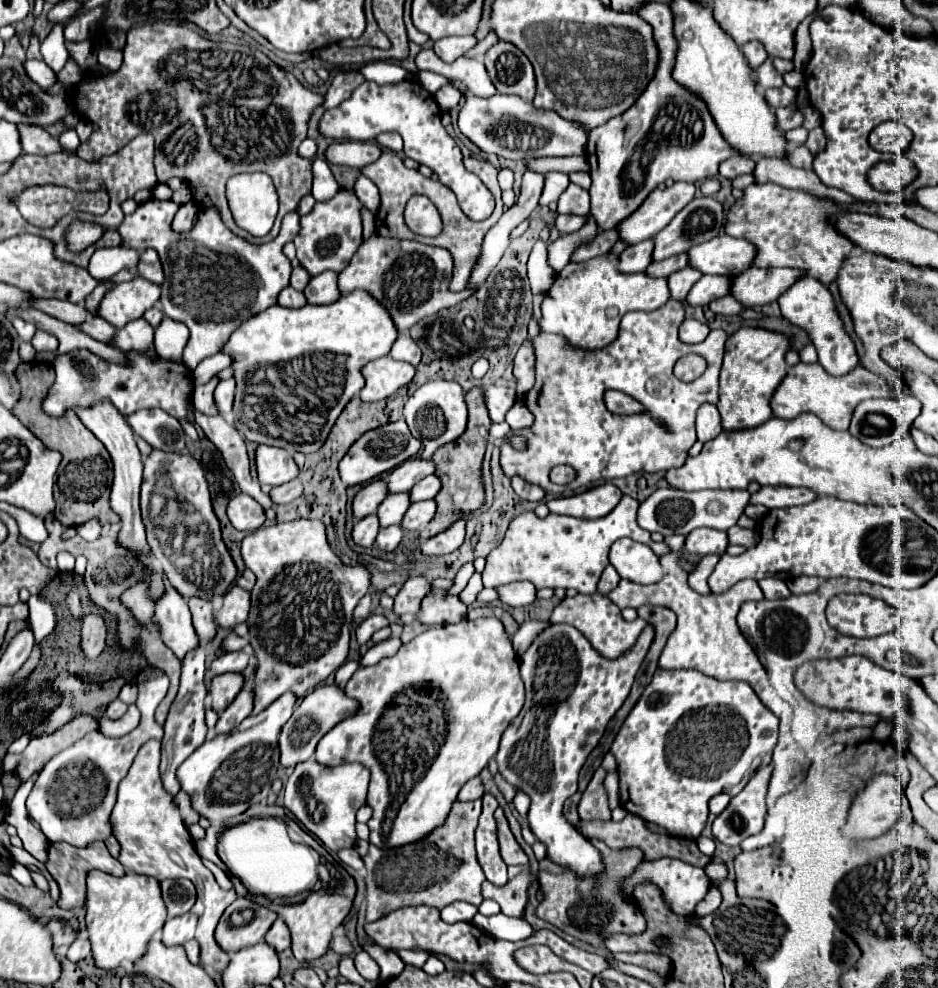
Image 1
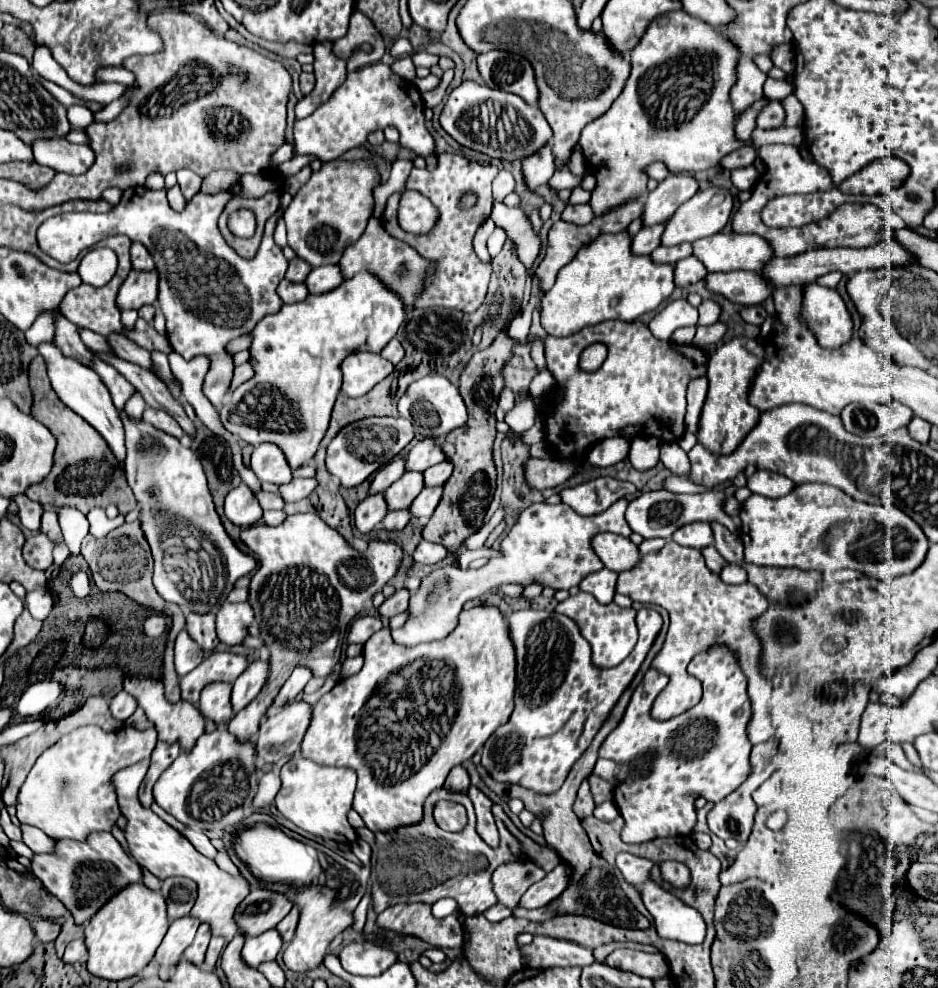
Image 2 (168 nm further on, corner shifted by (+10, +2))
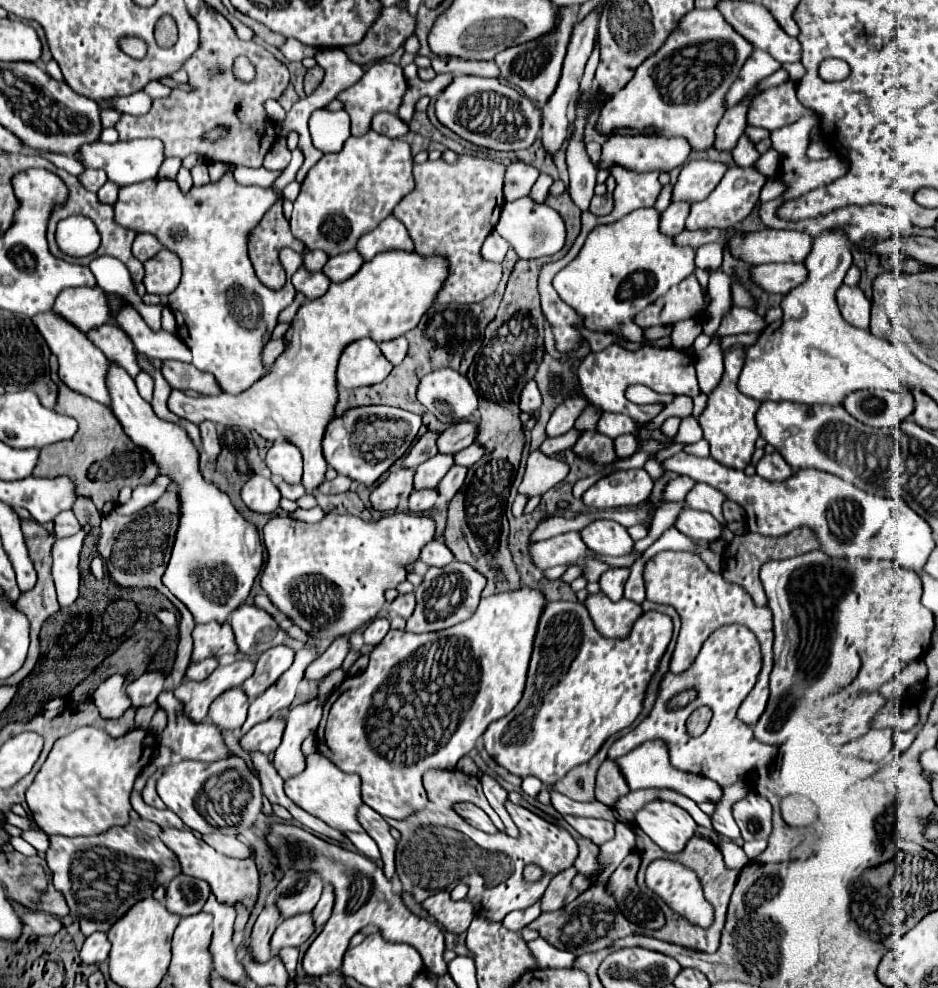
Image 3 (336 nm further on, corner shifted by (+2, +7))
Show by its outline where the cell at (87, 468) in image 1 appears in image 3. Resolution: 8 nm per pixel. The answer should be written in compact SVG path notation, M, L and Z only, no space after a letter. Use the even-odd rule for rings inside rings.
M52 355L50 359L52 367L52 379L56 381L60 393L56 411L62 415L70 415L78 421L78 433L72 441L62 441L52 447L44 447L40 455L40 463L34 469L34 475L38 477L56 477L56 475L68 475L78 485L80 497L90 497L98 511L102 515L110 513L118 505L118 493L122 487L136 489L138 485L152 483L158 475L158 465L154 459L150 459L148 451L142 451L142 447L136 447L128 435L122 431L122 425L118 423L116 415L110 411L110 407L102 407L102 403L94 403L94 399L86 399L84 395L78 395L76 391L70 391L58 377L58 363Z

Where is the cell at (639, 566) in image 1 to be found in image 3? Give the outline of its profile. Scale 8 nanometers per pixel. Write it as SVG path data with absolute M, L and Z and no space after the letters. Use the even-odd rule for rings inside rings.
M598 519L586 525L580 531L580 537L590 551L600 553L600 555L612 555L612 557L628 555L634 545L626 527L622 527L616 521L606 521L606 519Z

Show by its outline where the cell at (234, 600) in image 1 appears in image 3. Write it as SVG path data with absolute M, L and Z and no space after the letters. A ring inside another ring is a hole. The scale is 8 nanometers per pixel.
M240 605L230 617L230 625L236 637L236 645L244 655L260 655L274 645L288 645L294 651L310 647L292 639L266 611L254 605Z

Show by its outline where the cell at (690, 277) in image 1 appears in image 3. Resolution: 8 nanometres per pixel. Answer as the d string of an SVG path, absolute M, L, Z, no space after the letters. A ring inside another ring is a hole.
M722 241L706 243L706 247L696 249L696 267L716 271L722 265L722 255L724 255Z

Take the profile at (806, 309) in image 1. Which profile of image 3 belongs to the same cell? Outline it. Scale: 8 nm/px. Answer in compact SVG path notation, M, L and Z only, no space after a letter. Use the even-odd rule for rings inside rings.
M842 285L836 293L842 317L860 329L868 329L870 323L870 301L866 299L866 295L862 293L860 287L848 287Z

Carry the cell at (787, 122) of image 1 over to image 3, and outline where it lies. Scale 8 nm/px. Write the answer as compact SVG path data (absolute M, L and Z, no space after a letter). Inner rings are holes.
M786 81L778 87L758 93L748 105L748 125L768 131L786 127L806 115L808 109L796 99L796 83Z

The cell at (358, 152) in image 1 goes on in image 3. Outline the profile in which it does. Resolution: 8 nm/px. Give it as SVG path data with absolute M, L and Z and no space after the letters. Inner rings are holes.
M388 113L374 115L372 129L386 135L386 137L404 137L406 133L410 133L408 123L404 123L398 115L388 115Z

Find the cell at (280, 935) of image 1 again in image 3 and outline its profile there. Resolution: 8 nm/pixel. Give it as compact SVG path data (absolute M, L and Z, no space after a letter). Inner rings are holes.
M326 883L324 891L322 891L322 899L318 901L316 909L312 911L316 929L324 927L326 919L330 919L330 915L332 915L332 909L334 909L334 887L330 887L330 883Z

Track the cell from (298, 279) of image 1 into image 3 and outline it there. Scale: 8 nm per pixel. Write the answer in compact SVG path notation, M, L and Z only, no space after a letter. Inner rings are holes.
M306 251L304 253L304 267L308 271L322 271L326 261L328 261L328 255L322 251Z

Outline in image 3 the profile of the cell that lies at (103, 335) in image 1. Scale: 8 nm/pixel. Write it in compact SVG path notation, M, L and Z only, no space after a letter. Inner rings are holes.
M164 361L162 365L162 375L166 377L166 381L170 383L170 387L176 387L180 391L188 391L194 389L200 395L220 395L224 393L222 389L218 389L216 379L208 373L198 371L194 365L190 363L182 363L182 361Z

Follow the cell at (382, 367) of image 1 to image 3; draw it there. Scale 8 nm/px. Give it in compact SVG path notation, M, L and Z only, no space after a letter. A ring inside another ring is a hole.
M358 339L348 343L340 355L340 369L336 383L344 389L358 389L384 381L392 371L392 363L384 359L372 339Z

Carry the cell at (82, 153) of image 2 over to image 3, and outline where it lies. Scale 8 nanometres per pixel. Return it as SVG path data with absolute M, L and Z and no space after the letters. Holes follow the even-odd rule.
M134 139L134 141L120 141L120 143L114 143L114 145L92 143L92 145L84 145L80 149L78 159L88 169L104 169L110 181L124 187L124 185L154 179L158 175L160 165L164 161L164 143L160 139Z

